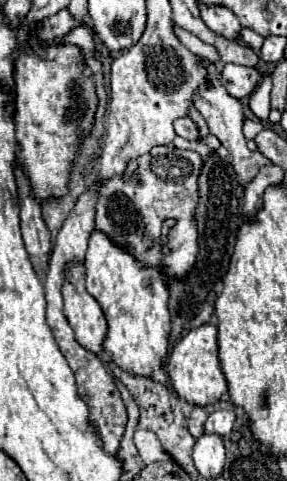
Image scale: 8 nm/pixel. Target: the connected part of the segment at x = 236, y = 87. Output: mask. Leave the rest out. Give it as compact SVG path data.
M227 64L221 72L221 84L225 90L235 98L247 98L259 84L259 72L255 68L239 66L239 64Z

